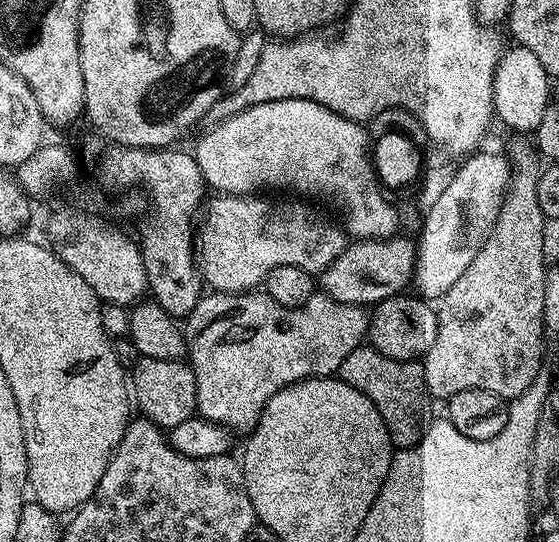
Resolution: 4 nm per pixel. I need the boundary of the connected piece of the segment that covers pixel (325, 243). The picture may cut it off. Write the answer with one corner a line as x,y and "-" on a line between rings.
224,193
216,198
208,204
205,224
199,227
199,270
214,292
244,293
264,284
265,275
279,265
295,265
310,273
320,273
347,246
346,232
312,211
305,204
308,202
272,203
265,199
269,197

